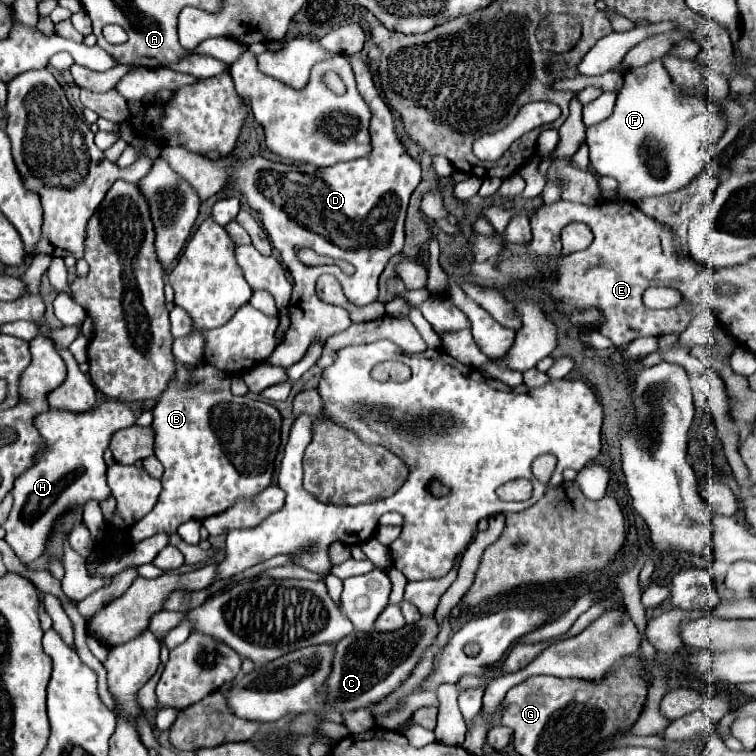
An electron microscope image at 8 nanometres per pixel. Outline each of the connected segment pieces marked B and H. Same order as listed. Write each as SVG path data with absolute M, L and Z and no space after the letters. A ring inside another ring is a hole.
M176 364L176 380L162 392L152 416L154 456L164 466L162 494L154 510L128 534L134 544L158 532L174 534L188 520L222 514L240 498L254 498L270 486L282 416L268 402L234 396L224 372L208 368L208 364L188 372ZM186 382L196 382L196 386L184 390Z
M106 400L84 414L48 410L36 418L36 428L44 436L46 448L36 456L36 464L16 478L12 488L14 504L6 522L2 524L6 532L4 540L24 564L30 564L44 554L52 524L66 508L84 504L92 498L102 502L110 496L110 488L106 484L106 464L102 458L104 450L108 448L112 434L120 428L134 426L138 416L140 402L124 404Z

